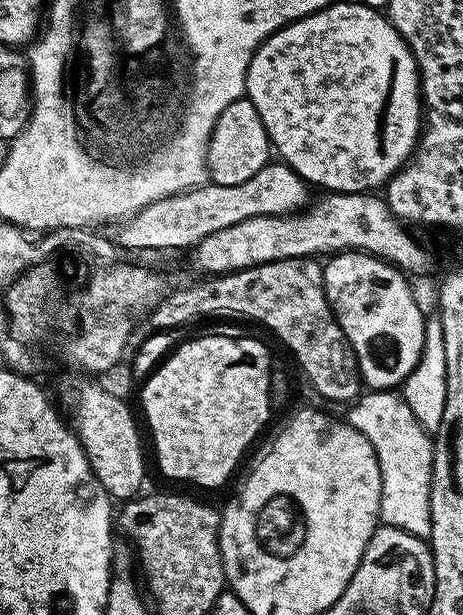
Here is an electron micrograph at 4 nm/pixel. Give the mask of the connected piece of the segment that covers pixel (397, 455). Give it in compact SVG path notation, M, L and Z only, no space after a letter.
M367 389L346 408L345 421L357 429L373 445L377 465L381 469L381 501L379 523L384 527L405 529L427 539L431 534L429 489L433 469L433 439L413 417L413 409L398 390Z

